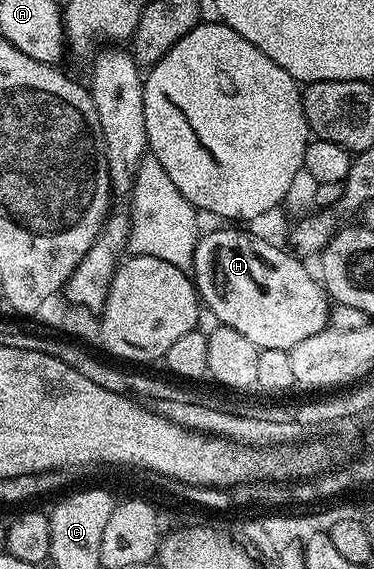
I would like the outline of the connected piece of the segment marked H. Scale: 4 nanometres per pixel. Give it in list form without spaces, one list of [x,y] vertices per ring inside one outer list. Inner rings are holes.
[[[226,227],[215,233],[203,232],[195,249],[192,280],[198,286],[201,304],[210,309],[220,325],[240,331],[248,343],[259,349],[289,350],[296,343],[309,339],[321,329],[327,328],[330,320],[331,300],[319,278],[305,269],[303,262],[293,252],[281,249],[254,233],[245,233],[242,227]]]

